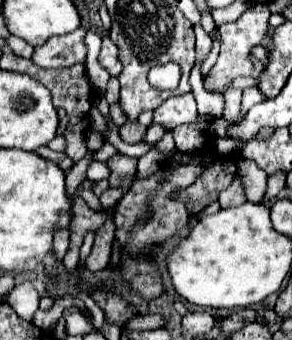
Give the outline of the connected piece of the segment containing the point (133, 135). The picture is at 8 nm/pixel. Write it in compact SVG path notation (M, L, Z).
M124 122L122 128L120 128L120 136L124 142L128 144L136 144L136 142L142 142L142 136L146 132L146 126L138 124L138 122Z

